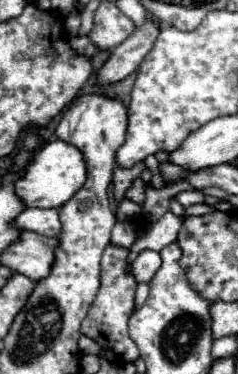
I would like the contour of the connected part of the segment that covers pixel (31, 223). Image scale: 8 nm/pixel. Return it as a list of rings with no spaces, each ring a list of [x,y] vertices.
[[[26,209],[18,215],[16,225],[26,231],[34,231],[46,237],[58,237],[62,231],[58,209]]]

